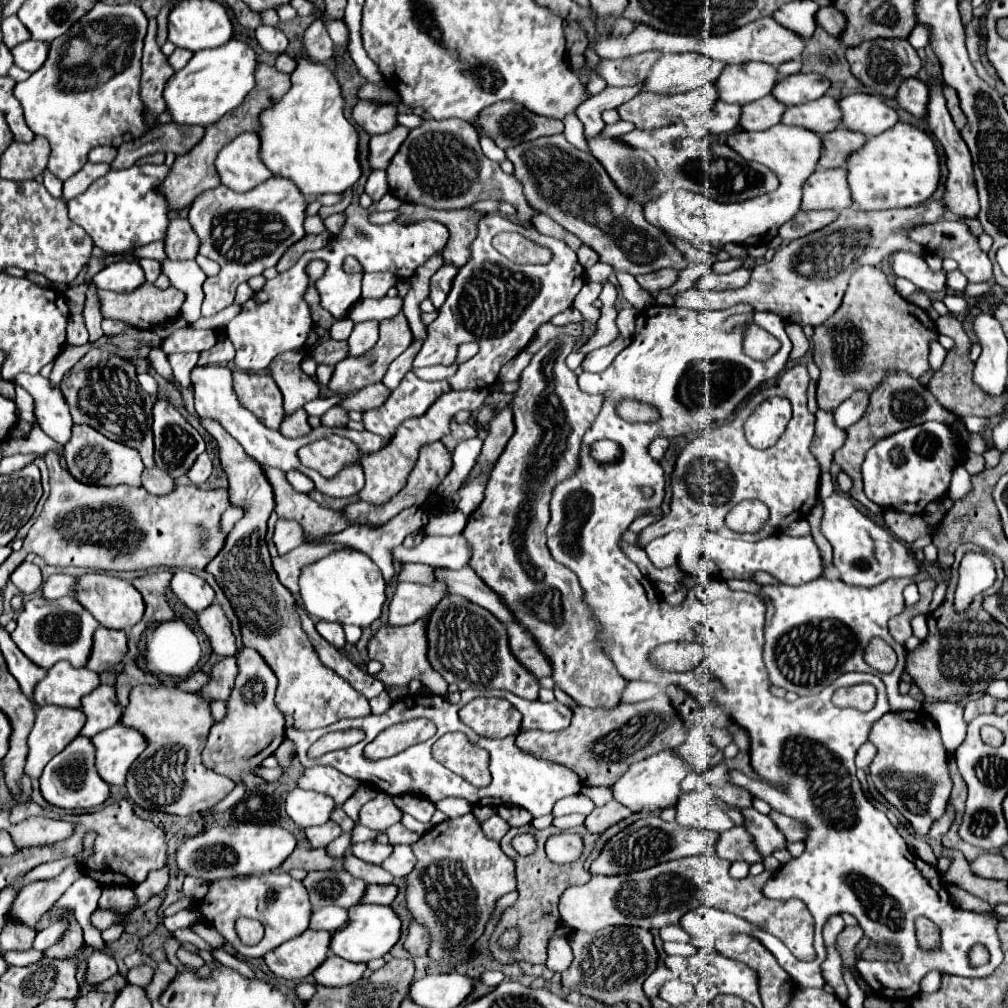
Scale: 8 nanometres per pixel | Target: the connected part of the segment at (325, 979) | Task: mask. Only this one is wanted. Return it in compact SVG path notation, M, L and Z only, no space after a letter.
M329 954L329 958L313 972L313 978L321 986L347 986L357 982L363 972L367 970L367 964L363 962L349 962L341 960L335 954Z

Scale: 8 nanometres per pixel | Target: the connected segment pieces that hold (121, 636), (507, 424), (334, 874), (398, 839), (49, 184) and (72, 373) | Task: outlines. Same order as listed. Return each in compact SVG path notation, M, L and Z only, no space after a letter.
M99 628L95 632L93 652L87 662L87 668L97 674L103 670L109 670L121 662L125 652L127 652L127 636L123 630Z
M505 406L503 410L499 410L491 422L489 422L489 432L485 436L485 442L483 442L483 450L481 450L481 456L477 458L477 464L475 468L471 470L471 476L479 474L481 470L485 470L487 466L495 466L497 458L501 456L501 452L505 450L509 438L513 436L515 432L515 422L513 422L513 410L511 406Z
M325 870L325 872L309 872L303 884L309 890L313 908L323 908L329 904L351 908L363 900L365 880L353 878L347 870Z
M401 822L393 824L389 830L385 830L385 834L389 836L391 844L407 844L407 846L413 844L413 832L407 830Z
M45 170L43 172L43 184L45 184L45 188L47 188L47 192L51 194L51 196L57 196L57 198L61 198L61 186L63 186L63 182L55 176L55 174L51 174L49 170Z
M89 348L89 352L63 376L59 388L69 404L73 424L87 424L109 440L135 448L141 454L145 468L155 466L151 432L153 398L139 388L137 368L131 360L105 348Z

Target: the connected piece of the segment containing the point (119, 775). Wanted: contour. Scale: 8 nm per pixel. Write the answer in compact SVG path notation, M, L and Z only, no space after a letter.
M115 724L93 736L93 744L97 748L97 770L103 780L111 786L123 786L127 782L129 768L147 748L147 738L135 728Z

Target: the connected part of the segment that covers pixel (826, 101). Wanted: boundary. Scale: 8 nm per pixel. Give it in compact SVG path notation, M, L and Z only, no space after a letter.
M821 96L817 100L787 108L785 118L781 122L793 126L805 126L817 134L827 134L843 126L839 102L831 96Z

